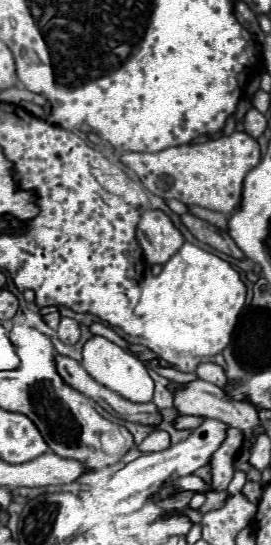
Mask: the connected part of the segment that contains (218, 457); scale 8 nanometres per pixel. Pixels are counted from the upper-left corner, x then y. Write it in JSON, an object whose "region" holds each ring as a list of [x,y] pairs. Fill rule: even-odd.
{"region":[[[227,428],[227,436],[221,442],[221,446],[215,450],[215,454],[211,456],[211,486],[215,490],[227,490],[233,472],[235,472],[235,456],[241,450],[245,440],[245,434],[237,428]]]}

